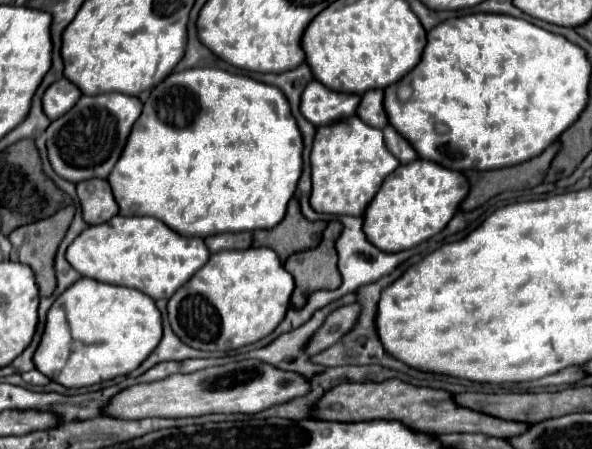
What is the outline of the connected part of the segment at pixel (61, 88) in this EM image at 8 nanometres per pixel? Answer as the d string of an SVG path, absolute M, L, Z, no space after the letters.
M62 78L58 82L54 82L46 92L44 92L44 98L42 98L42 106L44 106L44 112L50 120L56 120L60 118L62 114L66 114L76 102L78 98L82 98L82 92L76 84L72 84L68 78Z

